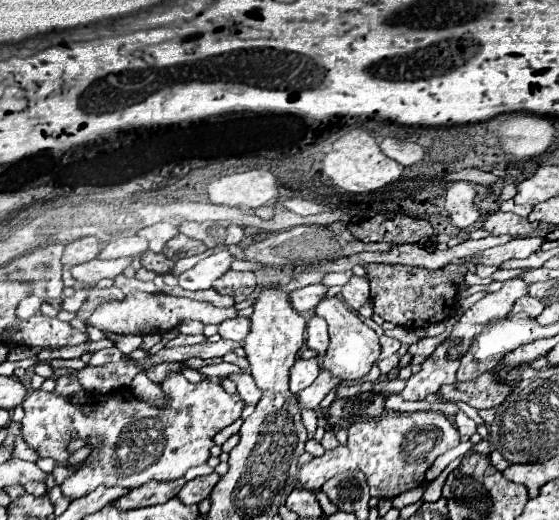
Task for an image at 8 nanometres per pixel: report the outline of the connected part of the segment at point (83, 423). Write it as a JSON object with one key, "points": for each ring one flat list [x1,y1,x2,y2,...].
{"points":[[169,372,167,378,161,382,161,388,167,398,167,404,161,408,151,406,145,400,139,400,129,388,111,392,107,396,87,396,87,402,77,404,71,398,85,388,81,388,79,380,75,380,73,376,61,376,61,378,57,378,57,386,53,392,45,392,39,388,25,396,25,402,23,402,25,418,21,422,21,434,23,434,25,442,29,444,29,448,33,448,39,456,53,458,59,466,71,466,67,462,71,456,71,452,67,450,67,444,71,440,79,440,79,438,87,440,87,444,91,446,91,454,83,462,73,464,71,466,73,474,69,478,65,478,65,482,61,484,63,496,71,498,71,500,93,492,99,484,137,488,151,480,157,480,157,482,177,480,177,478,183,478,183,474,191,466,207,462,209,450,215,444,213,436,231,425,237,418,241,418,241,410,243,410,245,402,241,400,239,394,227,394,219,384,213,384,209,380,201,380,201,382,193,384,181,372]]}

